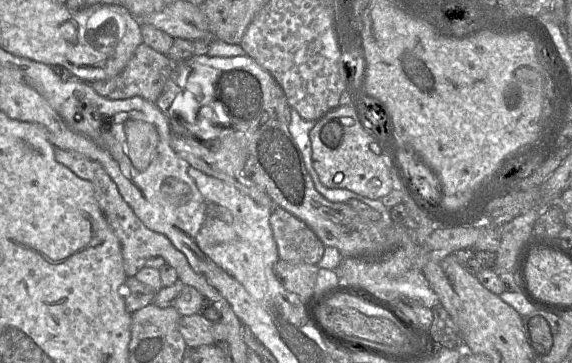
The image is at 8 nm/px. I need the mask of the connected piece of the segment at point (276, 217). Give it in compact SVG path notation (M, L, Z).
M279 206L272 210L269 221L279 259L299 264L319 263L325 245L306 223Z

